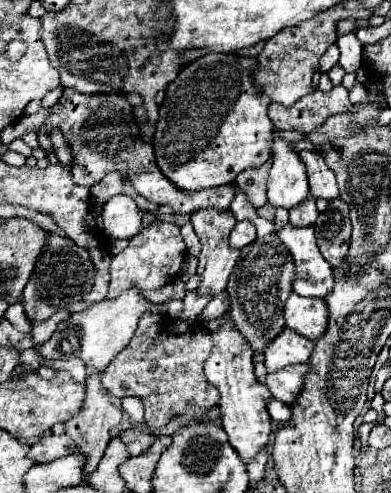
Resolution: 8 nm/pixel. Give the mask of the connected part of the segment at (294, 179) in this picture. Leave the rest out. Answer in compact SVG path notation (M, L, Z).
M272 137L272 167L268 173L268 201L274 207L292 209L308 195L306 169L292 143L282 137Z

